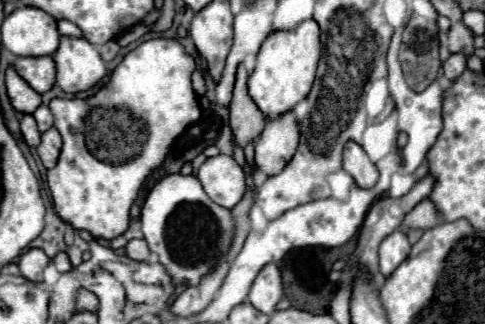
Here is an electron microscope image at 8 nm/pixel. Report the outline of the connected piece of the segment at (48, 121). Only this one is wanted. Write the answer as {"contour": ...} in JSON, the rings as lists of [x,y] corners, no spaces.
{"contour":[[[40,106],[36,112],[34,112],[34,118],[38,122],[38,130],[40,132],[46,132],[48,128],[52,128],[54,124],[54,118],[52,118],[52,112],[48,106]]]}

